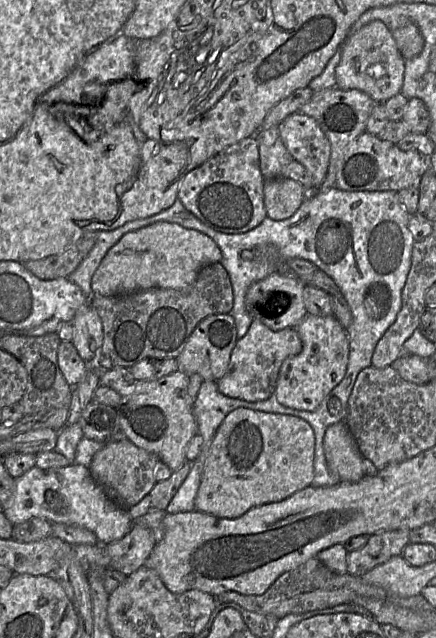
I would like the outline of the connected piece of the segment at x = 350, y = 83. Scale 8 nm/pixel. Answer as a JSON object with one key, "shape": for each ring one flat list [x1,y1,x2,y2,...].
{"shape":[[374,20,344,42,341,60,335,70,336,87,363,91,375,103,383,103,401,93,404,71,405,59,400,54,391,31,382,21]]}

